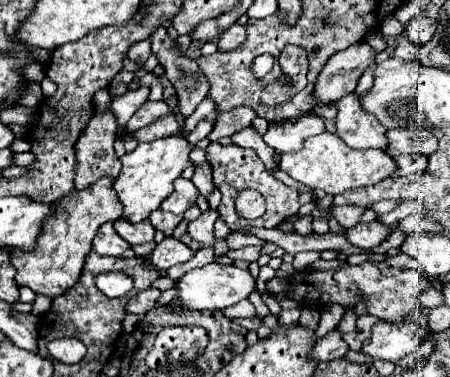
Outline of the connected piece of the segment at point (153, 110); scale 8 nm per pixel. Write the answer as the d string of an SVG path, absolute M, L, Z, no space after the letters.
M148 100L142 104L142 108L128 122L128 132L136 132L136 130L140 130L140 128L144 128L144 126L148 126L148 124L152 124L168 114L172 114L172 108L166 102Z

